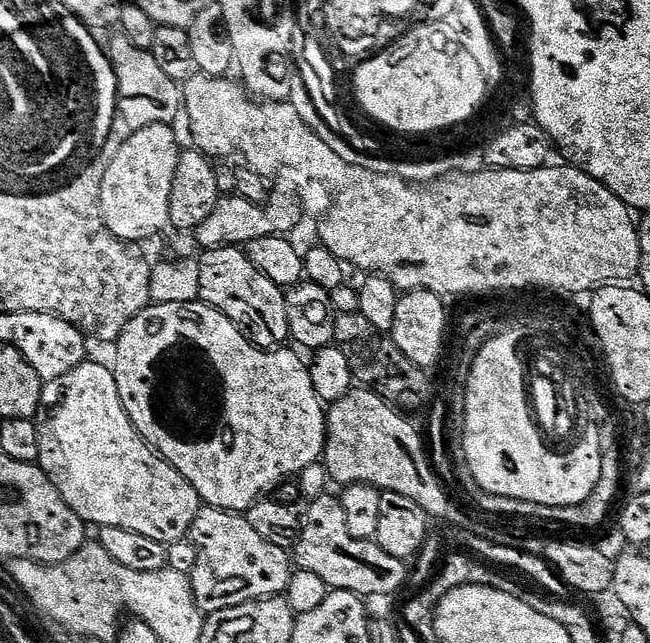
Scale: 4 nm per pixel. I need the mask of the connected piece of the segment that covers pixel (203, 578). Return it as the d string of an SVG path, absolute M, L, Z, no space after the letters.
M201 507L194 518L190 535L198 542L200 553L190 579L197 605L205 614L215 614L253 600L267 601L287 593L294 571L293 561L277 541L263 536L247 515L221 508Z

